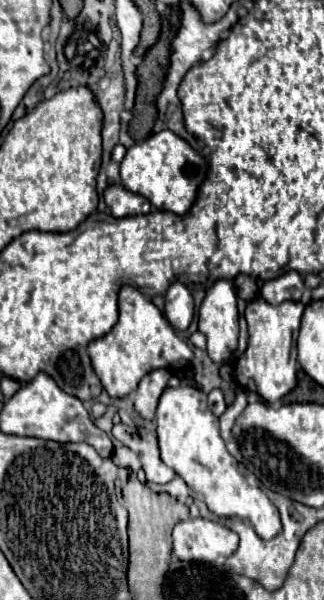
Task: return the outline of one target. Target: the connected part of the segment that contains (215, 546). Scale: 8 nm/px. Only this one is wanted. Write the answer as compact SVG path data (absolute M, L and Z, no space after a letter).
M202 517L178 523L172 531L172 539L174 539L172 553L180 561L208 561L208 563L212 563L218 557L230 557L238 547L238 535L234 531L230 531L228 527L224 527L216 521L208 521Z

